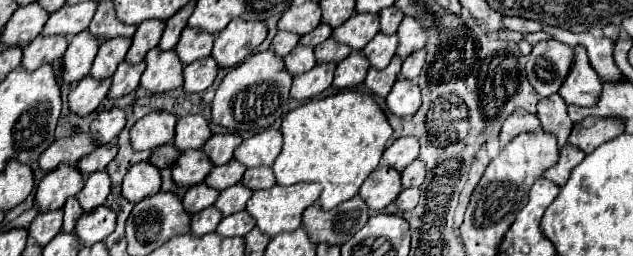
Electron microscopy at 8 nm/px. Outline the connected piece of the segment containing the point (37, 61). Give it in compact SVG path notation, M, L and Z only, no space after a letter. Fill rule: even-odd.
M36 36L26 48L22 56L22 66L30 72L34 72L38 66L48 64L58 60L68 48L68 38L66 36Z

